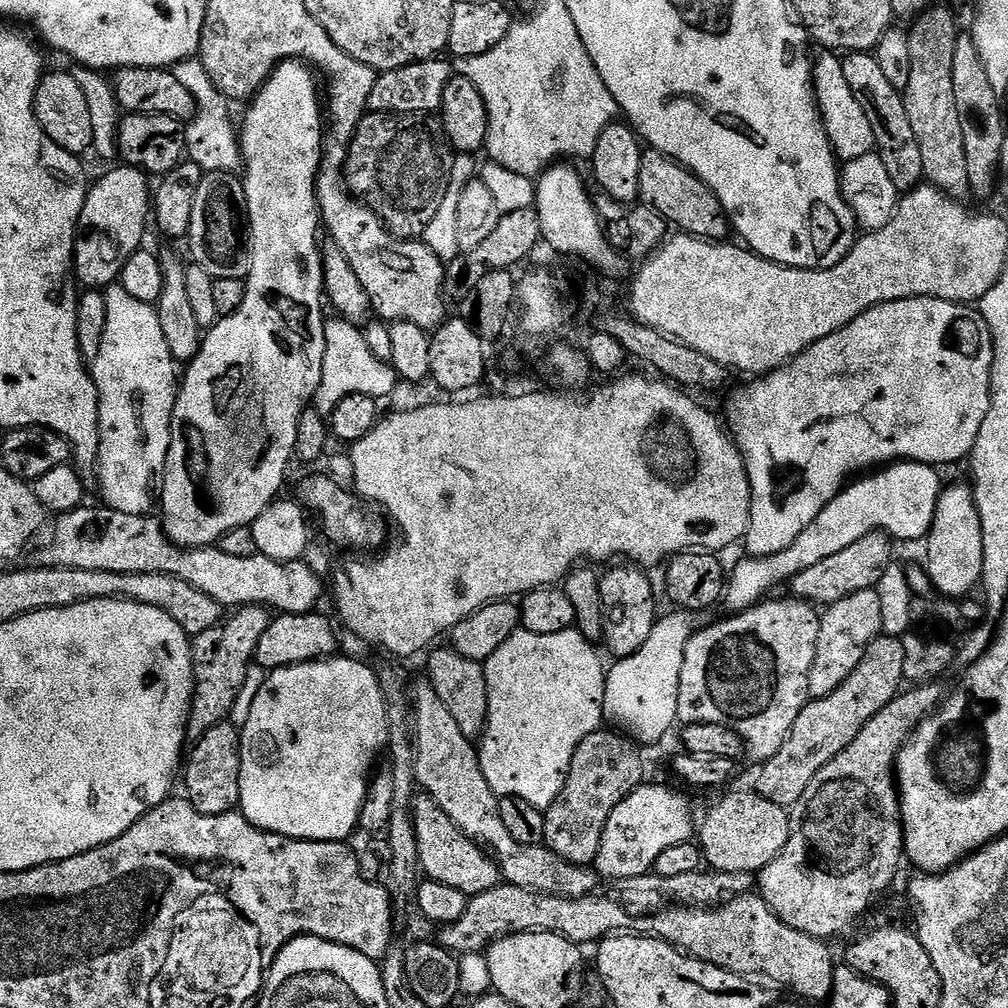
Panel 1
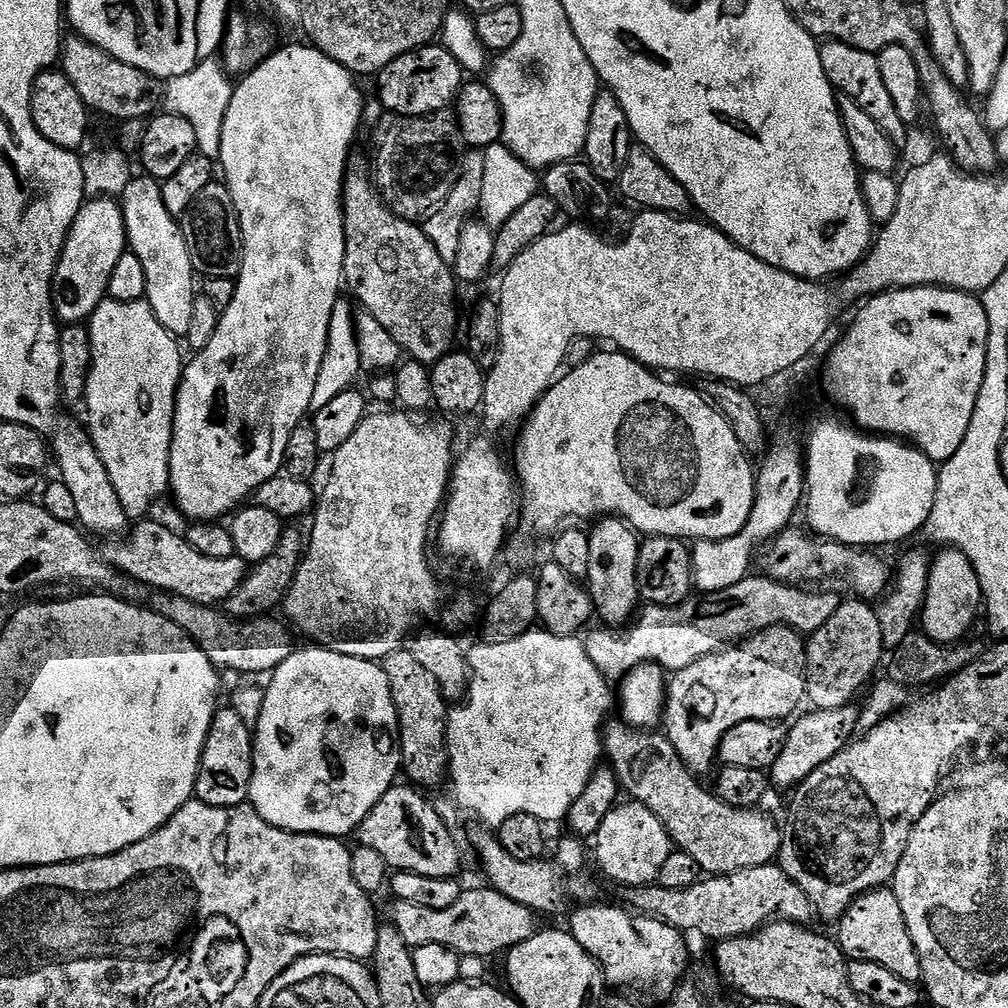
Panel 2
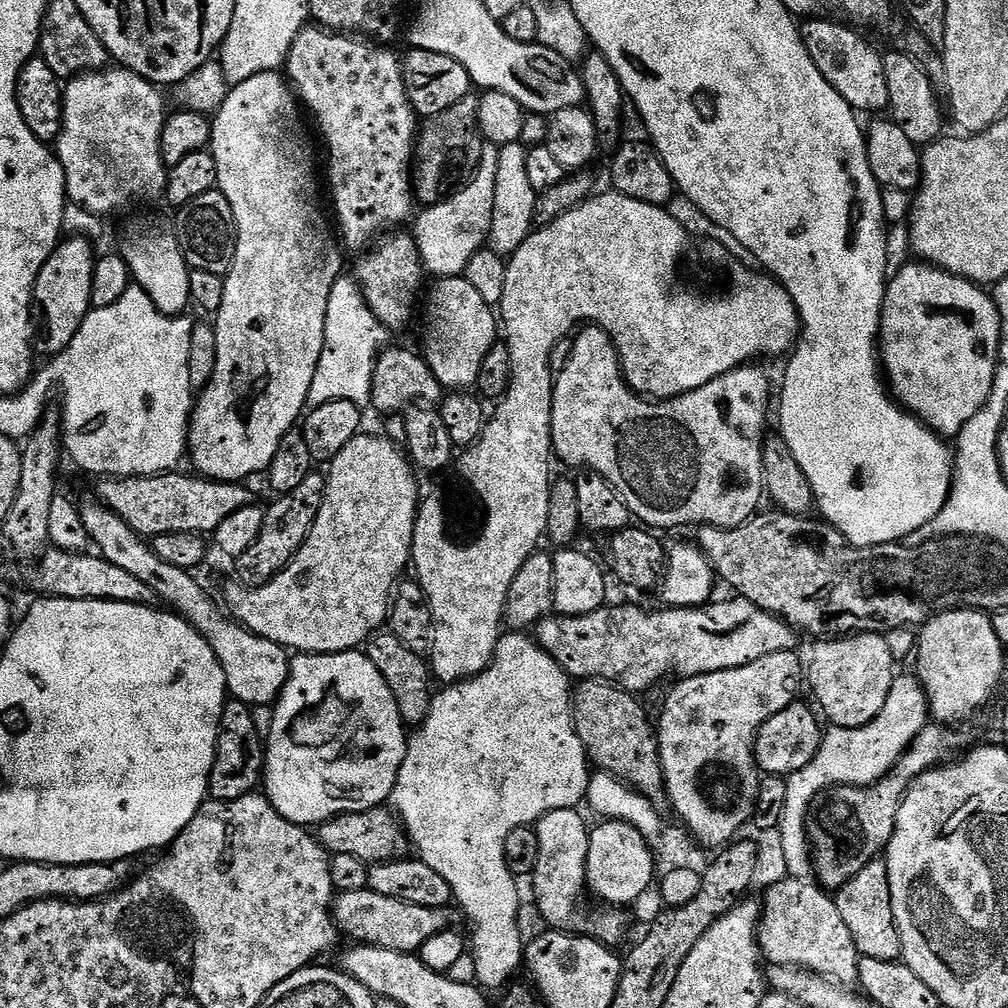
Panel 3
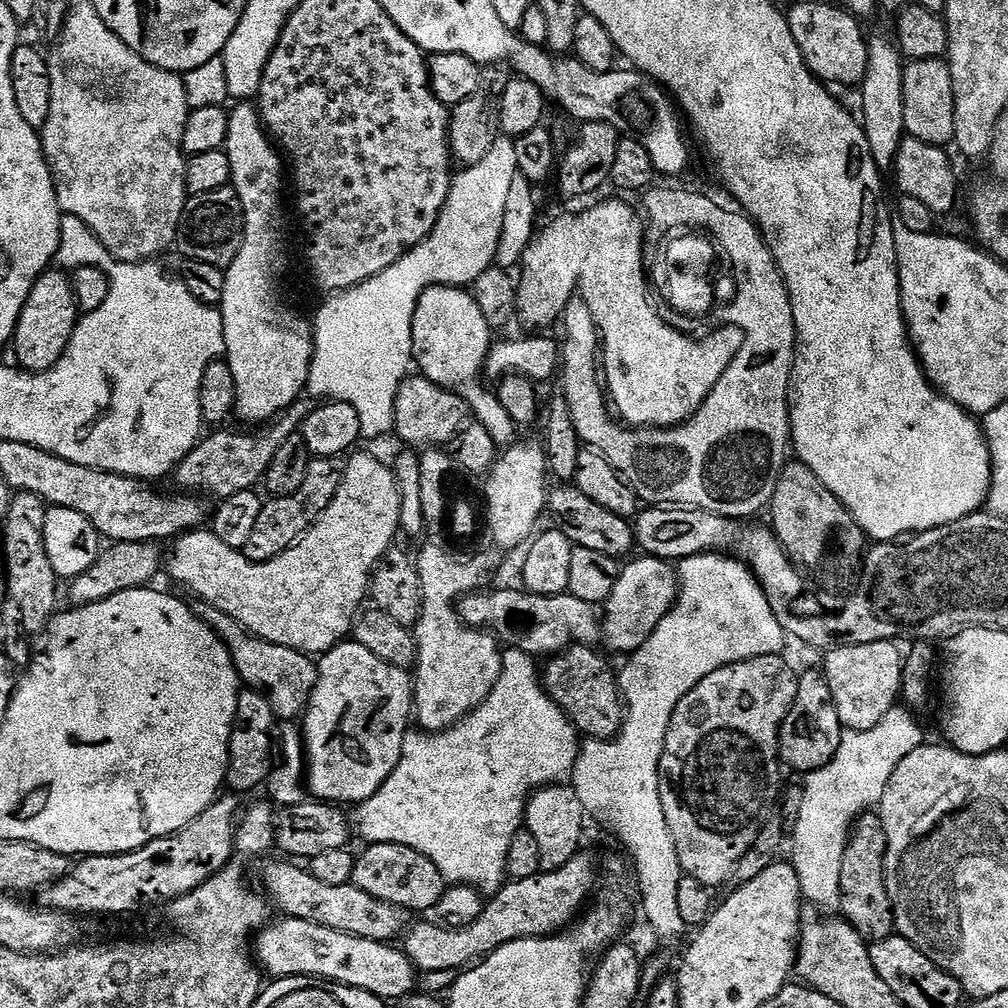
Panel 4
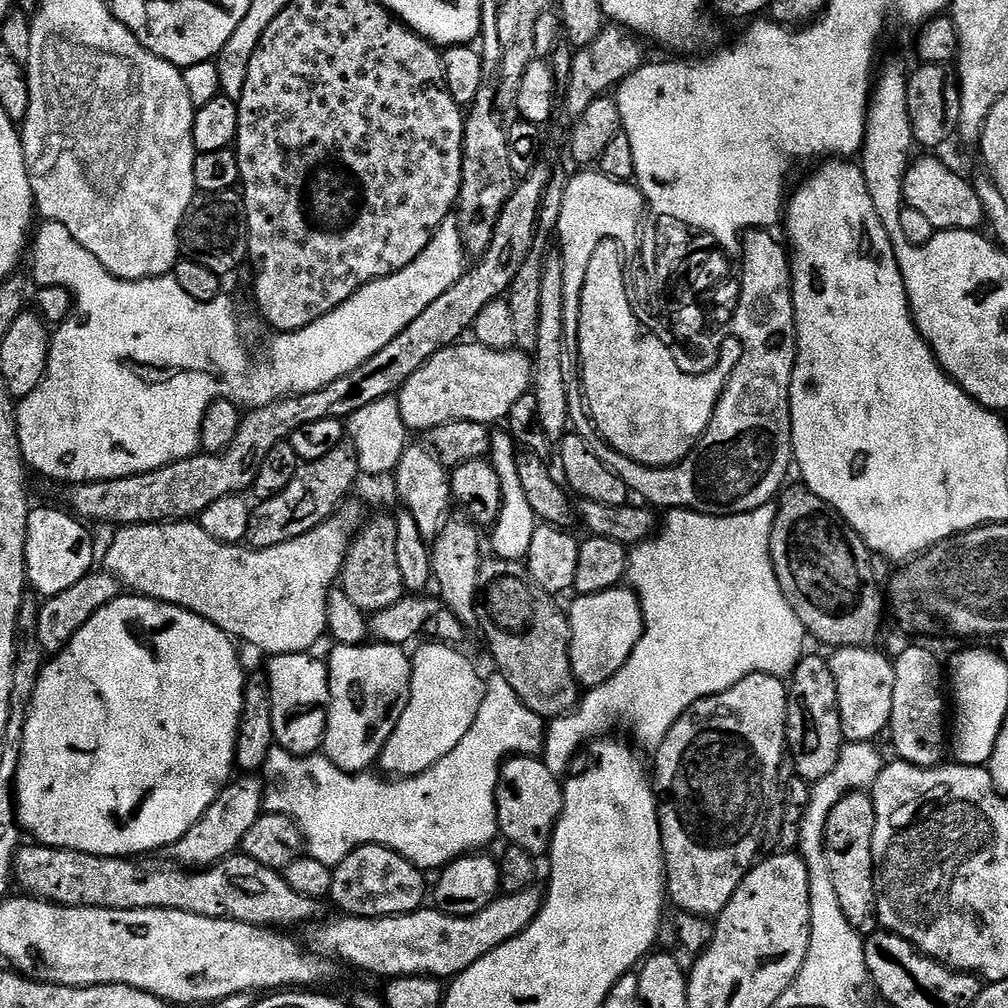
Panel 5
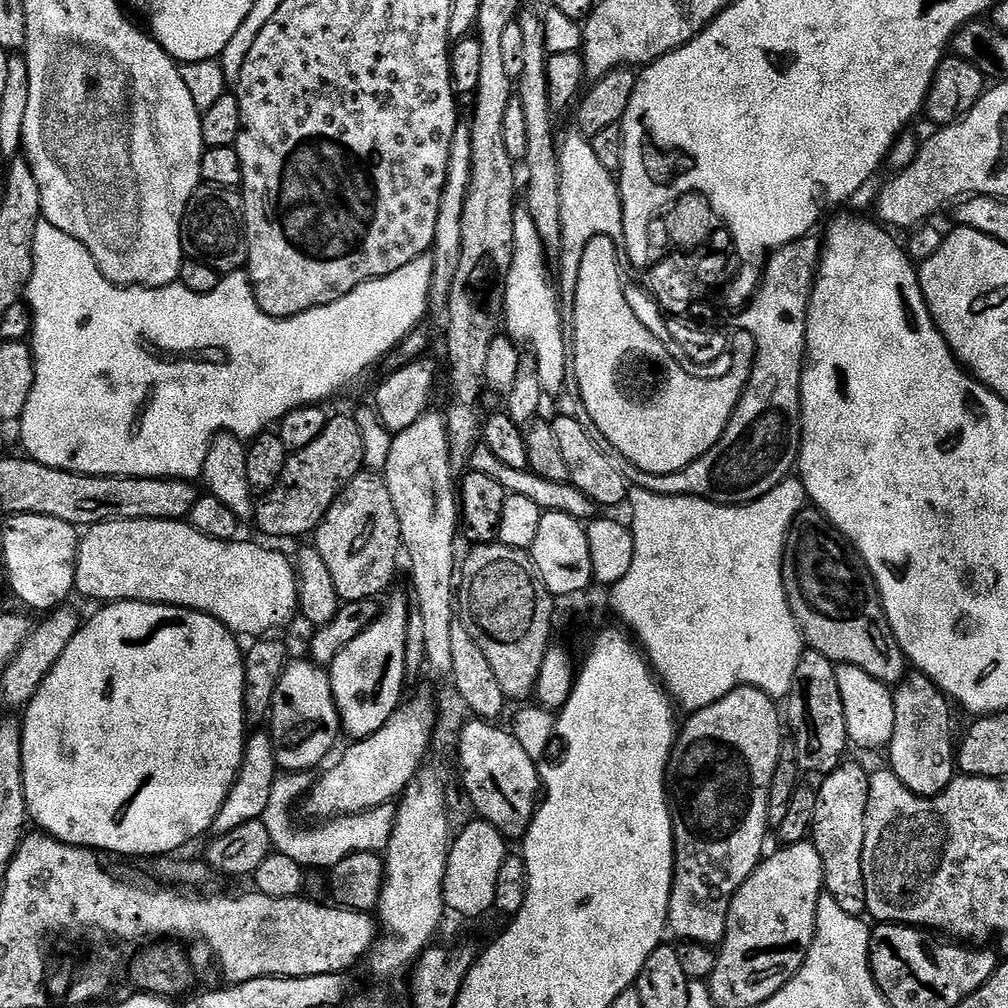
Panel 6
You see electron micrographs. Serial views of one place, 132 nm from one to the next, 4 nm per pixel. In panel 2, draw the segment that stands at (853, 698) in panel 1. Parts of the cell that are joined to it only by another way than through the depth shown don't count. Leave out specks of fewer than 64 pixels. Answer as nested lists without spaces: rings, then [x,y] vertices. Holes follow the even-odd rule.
[[[855,703],[847,704],[834,710],[808,710],[801,720],[793,719],[786,734],[786,742],[782,746],[782,754],[778,754],[778,762],[770,769],[770,780],[773,785],[787,790],[799,788],[800,783],[818,766],[830,762],[834,754],[838,754],[842,749],[848,747],[853,736],[860,728],[861,709]],[[796,720],[796,721],[795,721]],[[856,731],[856,733],[854,733]],[[854,733],[854,734],[853,734]]]

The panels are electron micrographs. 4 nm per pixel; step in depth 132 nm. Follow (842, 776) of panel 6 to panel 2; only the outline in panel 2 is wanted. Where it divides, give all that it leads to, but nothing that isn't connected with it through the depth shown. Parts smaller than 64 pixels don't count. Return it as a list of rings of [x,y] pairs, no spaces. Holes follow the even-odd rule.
[[[891,887],[871,888],[868,892],[862,893],[846,910],[846,914],[840,917],[838,927],[840,927],[840,933],[835,933],[834,939],[844,951],[845,960],[878,962],[878,966],[886,966],[886,970],[898,974],[902,982],[919,985],[923,981],[922,962],[918,958],[918,950],[914,950],[914,938],[910,938],[906,930],[906,917],[902,914],[902,906],[898,906],[898,898]]]

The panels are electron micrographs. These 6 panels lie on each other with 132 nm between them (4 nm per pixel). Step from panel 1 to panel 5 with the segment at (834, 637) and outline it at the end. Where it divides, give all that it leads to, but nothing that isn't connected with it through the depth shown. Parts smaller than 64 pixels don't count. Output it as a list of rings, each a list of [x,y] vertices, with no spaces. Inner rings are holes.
[[[875,647],[866,648],[838,648],[831,653],[828,665],[834,674],[834,686],[838,686],[836,701],[840,711],[840,725],[845,741],[872,742],[875,736],[884,736],[890,722],[890,705],[894,702],[894,666],[889,657],[875,652]]]

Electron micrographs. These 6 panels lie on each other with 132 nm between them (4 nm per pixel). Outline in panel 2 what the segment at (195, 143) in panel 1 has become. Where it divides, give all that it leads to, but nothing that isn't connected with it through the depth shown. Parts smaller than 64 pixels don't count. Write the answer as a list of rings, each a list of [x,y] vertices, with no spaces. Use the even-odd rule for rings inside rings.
[[[215,57],[203,60],[188,74],[178,75],[165,85],[163,111],[174,113],[190,122],[190,126],[194,127],[194,134],[197,135],[197,153],[213,162],[220,158],[222,123],[225,121],[226,111],[229,110],[233,87],[233,81],[223,63]]]

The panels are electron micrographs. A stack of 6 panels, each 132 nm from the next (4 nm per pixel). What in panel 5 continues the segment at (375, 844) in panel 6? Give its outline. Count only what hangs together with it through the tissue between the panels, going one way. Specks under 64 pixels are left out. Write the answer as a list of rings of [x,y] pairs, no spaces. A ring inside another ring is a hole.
[[[496,674],[493,675],[493,677],[493,680],[489,679],[487,681],[484,689],[484,701],[478,710],[478,714],[474,718],[474,722],[470,726],[470,730],[466,730],[466,738],[462,738],[462,742],[458,742],[458,746],[454,746],[454,750],[450,750],[450,754],[446,754],[446,758],[442,758],[434,766],[430,766],[430,770],[426,770],[417,776],[380,778],[384,780],[374,780],[370,774],[352,775],[342,771],[338,766],[334,766],[334,762],[330,762],[328,756],[323,754],[292,756],[285,748],[273,746],[262,769],[265,809],[267,809],[268,812],[277,812],[280,816],[292,817],[292,821],[299,826],[300,833],[304,836],[307,855],[313,856],[315,860],[322,862],[330,869],[341,864],[354,849],[361,848],[364,844],[381,844],[382,846],[386,846],[390,850],[402,854],[402,858],[406,858],[421,870],[429,870],[428,868],[440,870],[451,864],[453,860],[457,860],[459,856],[476,854],[481,850],[487,849],[484,847],[486,847],[492,839],[497,839],[500,826],[498,818],[496,817],[496,782],[500,775],[501,763],[513,756],[536,756],[542,748],[542,717],[534,714],[534,710],[530,710],[520,701],[518,694],[514,694],[514,690],[504,681],[503,676]]]

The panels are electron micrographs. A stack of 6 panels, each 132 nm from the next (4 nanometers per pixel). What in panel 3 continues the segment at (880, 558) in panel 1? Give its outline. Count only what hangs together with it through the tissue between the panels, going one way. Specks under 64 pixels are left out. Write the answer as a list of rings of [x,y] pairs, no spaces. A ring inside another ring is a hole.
[[[743,598],[731,599],[717,599],[715,602],[701,604],[699,608],[660,606],[657,612],[647,612],[644,608],[624,604],[621,608],[605,606],[585,616],[549,614],[536,625],[534,639],[542,650],[550,654],[550,658],[554,658],[554,662],[558,662],[558,666],[562,666],[569,677],[606,680],[633,694],[641,694],[667,676],[687,678],[734,670],[758,658],[766,658],[766,654],[796,652],[799,649],[801,637],[786,621],[754,606],[754,602]]]

